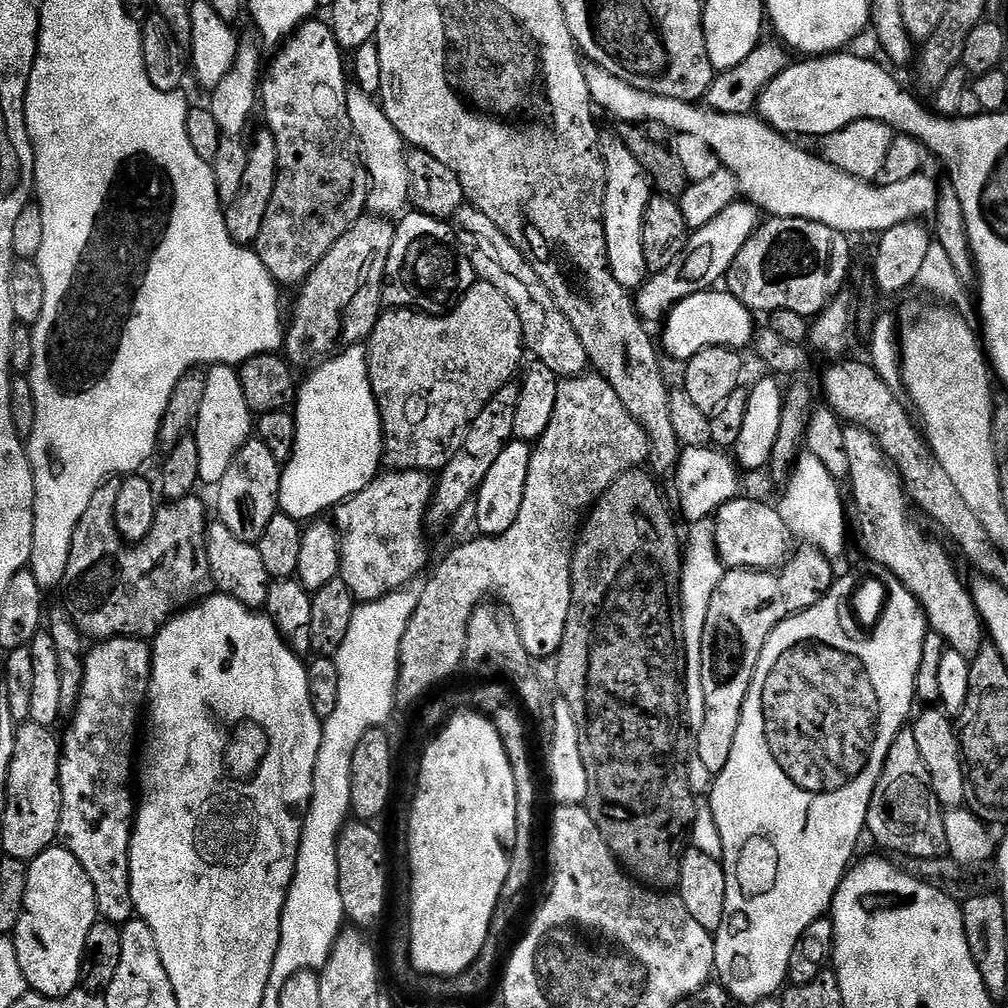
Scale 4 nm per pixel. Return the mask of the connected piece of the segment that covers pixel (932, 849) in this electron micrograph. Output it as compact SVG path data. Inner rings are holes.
M905 728L900 731L897 738L894 740L894 745L891 746L890 752L887 755L886 762L884 763L882 774L878 778L878 782L874 786L874 794L870 798L870 806L868 807L868 822L866 825L867 835L873 836L878 843L884 848L889 848L892 852L897 852L898 855L904 856L908 860L930 860L933 862L939 861L939 856L942 857L947 853L948 847L946 846L946 826L944 825L945 809L938 802L938 798L932 789L930 782L929 771L926 770L926 764L922 761L922 754L919 753L918 742L915 741L914 734L910 728Z

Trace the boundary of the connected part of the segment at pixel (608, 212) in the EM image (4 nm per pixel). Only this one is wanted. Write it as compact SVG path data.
M619 135L600 137L600 154L604 157L604 233L608 265L618 278L618 286L639 290L650 273L646 266L646 254L642 254L642 222L648 199L654 194L648 176L642 170L638 158L621 142Z

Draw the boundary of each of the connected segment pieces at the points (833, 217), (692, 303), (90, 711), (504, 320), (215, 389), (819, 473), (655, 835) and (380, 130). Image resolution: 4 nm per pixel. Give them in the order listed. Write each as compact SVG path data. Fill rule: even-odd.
M595 66L585 67L584 74L593 105L597 109L605 108L616 122L637 126L658 122L672 134L691 134L706 142L706 146L718 154L721 169L736 176L739 195L769 217L822 222L822 226L830 226L830 230L845 234L883 234L894 226L920 222L923 216L931 217L935 213L938 184L927 174L911 176L893 184L860 180L836 168L823 155L811 156L806 149L796 145L799 143L795 139L774 131L759 115L722 114L691 100L643 92L630 86L630 82L614 78L614 74Z
M709 290L707 292L699 292L672 307L671 312L668 313L666 319L663 321L663 351L665 353L668 351L674 359L680 360L679 362L687 362L694 354L698 354L707 348L735 348L737 350L744 350L744 347L746 347L747 344L749 347L754 340L752 319L754 319L754 316L750 309L742 302L738 302L738 298L734 298L728 291Z
M118 636L111 640L106 640L95 645L97 648L84 656L84 677L82 678L82 694L76 703L76 711L71 713L68 724L68 733L62 736L62 747L60 750L60 831L58 833L59 843L78 862L82 862L82 870L90 874L90 882L94 886L94 898L96 899L96 915L99 919L107 920L110 924L123 926L133 919L134 909L132 907L132 891L130 890L130 842L132 841L132 825L134 823L134 813L138 807L137 801L132 800L132 792L128 789L128 783L134 780L134 764L132 768L132 743L136 740L136 719L141 719L142 709L148 699L148 682L152 673L152 650L143 639L131 636Z
M485 280L476 282L469 292L467 289L447 314L425 314L410 308L381 311L366 347L370 386L384 427L383 463L392 470L429 474L445 468L458 454L472 420L517 375L520 359L526 356L514 306L510 306L502 290L494 290Z
M217 364L209 367L205 378L205 393L202 408L198 412L194 425L194 437L198 446L200 479L209 486L219 484L222 474L230 470L234 454L250 438L254 428L254 416L246 406L242 394L240 373L235 367ZM250 431L250 432L248 432Z
M807 454L801 455L791 477L783 489L784 521L793 537L804 539L805 545L819 550L825 557L840 556L844 552L844 500L840 497L841 485L818 462L818 458Z
M643 467L631 468L612 483L610 490L606 490L606 494L602 494L587 513L572 552L572 605L566 618L566 630L562 634L562 646L556 651L554 663L559 695L570 706L570 710L574 710L576 725L580 728L582 762L585 763L586 777L589 778L586 807L594 826L598 826L602 838L617 860L639 883L652 890L672 890L680 883L680 857L686 851L686 841L696 817L698 796L692 793L695 792L694 785L688 779L687 764L694 752L690 712L700 708L700 691L693 661L691 664L688 660L683 622L680 620L680 571L684 569L682 532L676 529L655 479L657 477Z
M349 87L346 106L356 138L360 141L364 169L368 172L367 211L376 218L392 218L388 216L403 213L408 204L408 188L412 184L410 156L403 138L398 130L394 130L394 122L390 122L379 103L363 87L360 88Z

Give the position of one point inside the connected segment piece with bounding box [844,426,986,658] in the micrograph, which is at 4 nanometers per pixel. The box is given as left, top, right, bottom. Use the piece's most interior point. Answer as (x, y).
(890, 536)

